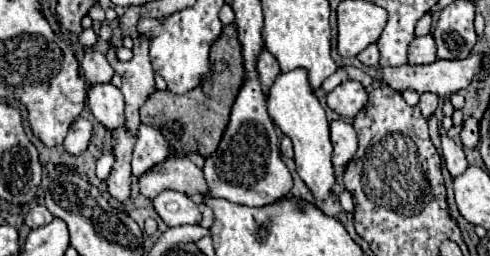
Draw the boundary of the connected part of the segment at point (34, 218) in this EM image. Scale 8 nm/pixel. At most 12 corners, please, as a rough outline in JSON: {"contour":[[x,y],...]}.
{"contour":[[37,204],[25,216],[29,228],[45,226],[53,220],[53,214]]}

